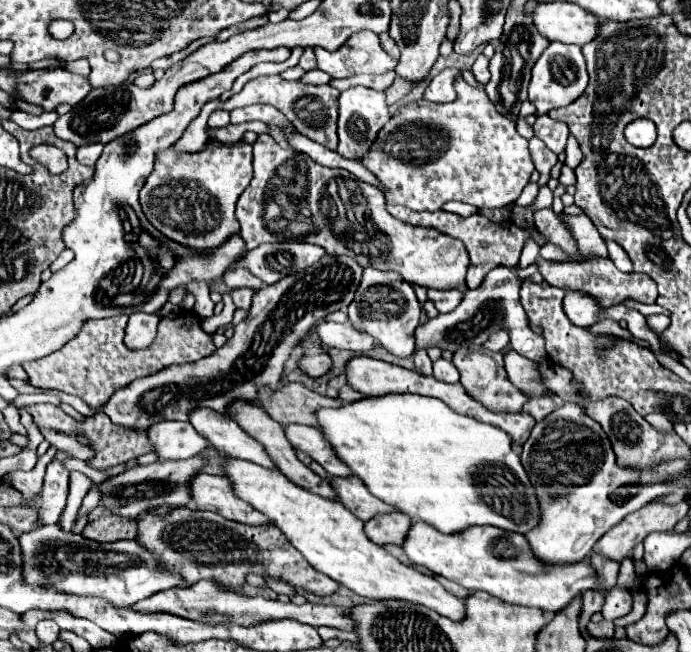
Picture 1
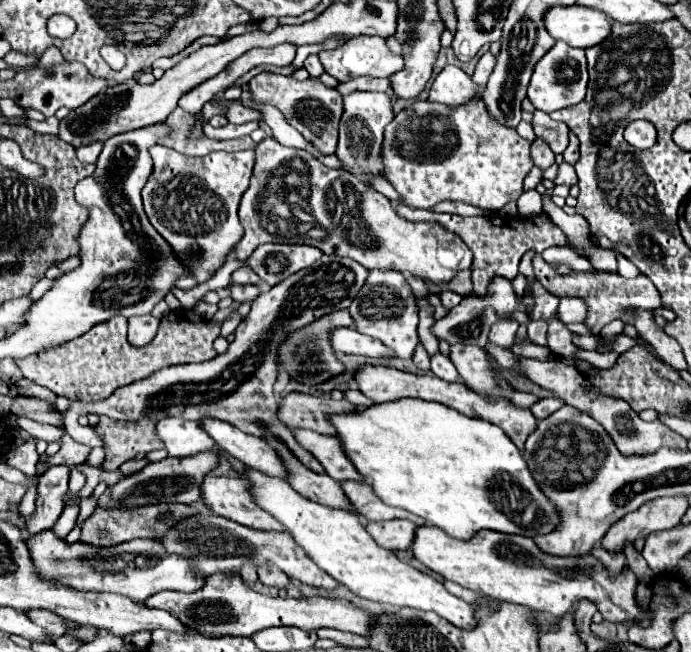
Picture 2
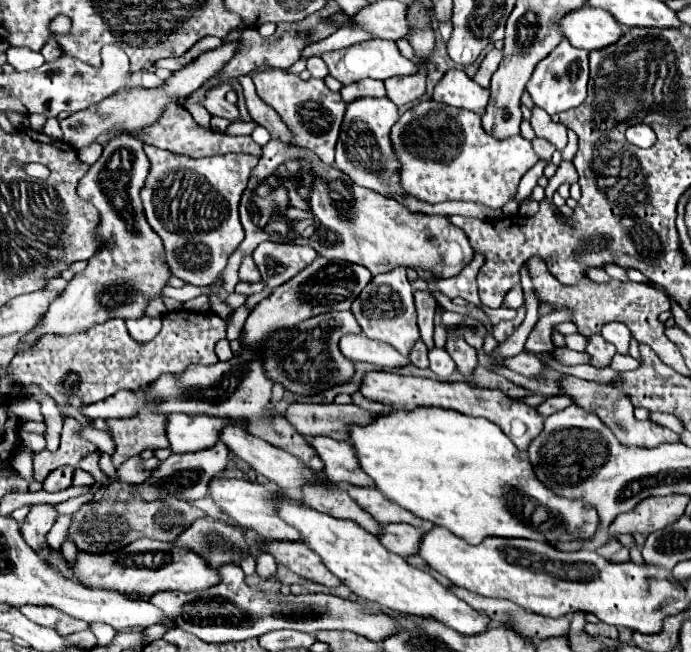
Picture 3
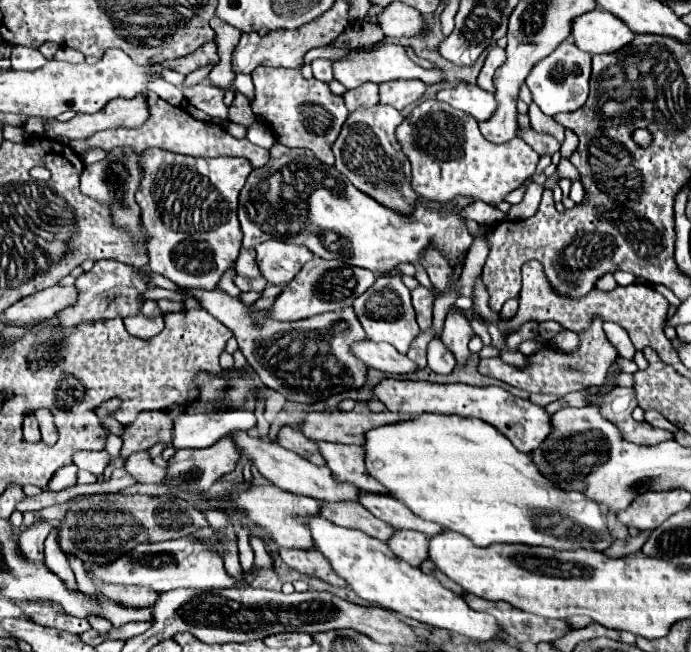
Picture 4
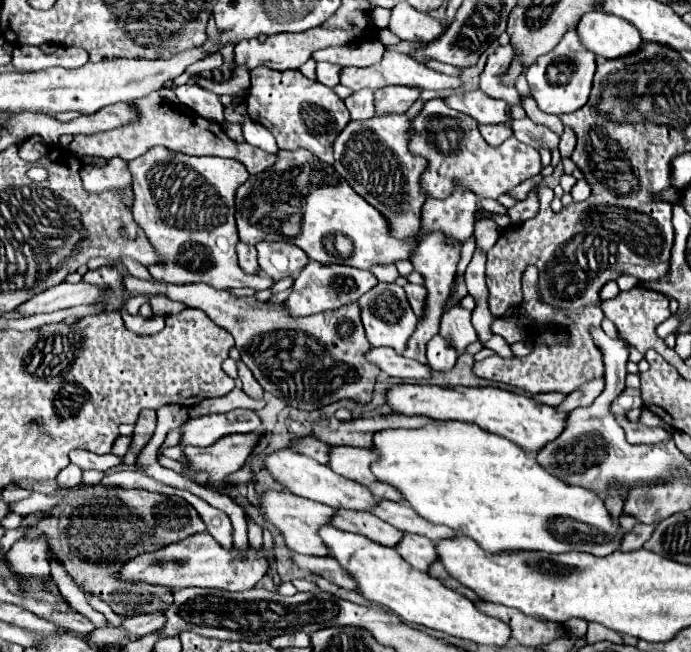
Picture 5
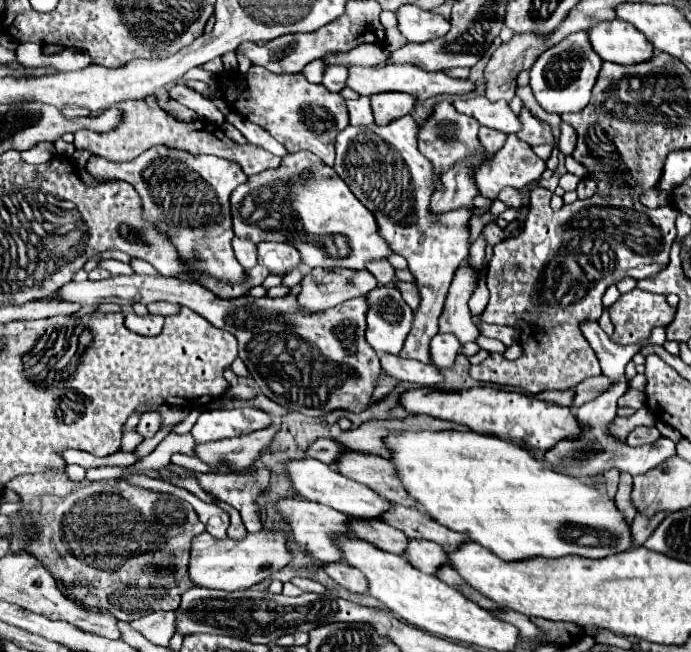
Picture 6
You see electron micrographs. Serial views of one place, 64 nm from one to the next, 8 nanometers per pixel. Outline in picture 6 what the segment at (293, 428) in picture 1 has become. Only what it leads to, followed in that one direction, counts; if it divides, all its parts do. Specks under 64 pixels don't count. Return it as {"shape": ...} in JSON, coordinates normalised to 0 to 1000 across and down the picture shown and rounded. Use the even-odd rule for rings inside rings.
{"shape":[[[498,690],[486,706],[489,724],[509,733],[544,758],[582,776],[602,776],[602,770],[588,758],[579,736],[570,730],[570,715],[544,696],[527,696],[515,690]]]}

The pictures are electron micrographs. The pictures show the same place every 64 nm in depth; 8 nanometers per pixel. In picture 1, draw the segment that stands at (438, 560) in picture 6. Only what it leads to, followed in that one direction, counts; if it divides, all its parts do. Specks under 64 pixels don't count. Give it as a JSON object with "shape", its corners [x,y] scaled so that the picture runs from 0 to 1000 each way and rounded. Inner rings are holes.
{"shape":[[[570,782],[564,788],[533,798],[527,804],[527,816],[538,831],[544,831],[550,837],[553,834],[576,834],[579,837],[593,804],[596,804],[596,798],[585,785]]]}

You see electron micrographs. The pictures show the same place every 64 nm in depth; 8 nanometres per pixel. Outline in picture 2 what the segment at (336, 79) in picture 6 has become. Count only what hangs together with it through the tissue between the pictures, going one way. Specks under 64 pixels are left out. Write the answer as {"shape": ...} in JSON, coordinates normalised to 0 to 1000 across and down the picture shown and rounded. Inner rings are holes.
{"shape":[[[449,83],[449,86],[443,89],[440,104],[446,107],[446,113],[449,113],[449,117],[463,117],[463,113],[469,110],[469,104],[466,104],[466,98],[463,98],[463,92],[460,92],[460,86],[457,86],[457,83]]]}

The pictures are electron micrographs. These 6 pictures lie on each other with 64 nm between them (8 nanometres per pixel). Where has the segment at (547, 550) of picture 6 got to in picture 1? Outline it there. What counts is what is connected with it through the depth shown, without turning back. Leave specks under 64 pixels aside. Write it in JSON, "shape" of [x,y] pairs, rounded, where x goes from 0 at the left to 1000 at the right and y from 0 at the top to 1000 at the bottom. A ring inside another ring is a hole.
{"shape":[[[608,604],[527,607],[521,613],[512,613],[512,617],[504,617],[504,620],[492,623],[492,626],[460,626],[454,632],[454,638],[460,644],[460,656],[469,669],[469,675],[480,684],[486,699],[509,721],[509,727],[518,730],[544,764],[550,764],[553,770],[559,770],[570,779],[579,779],[596,798],[611,798],[611,801],[634,810],[637,816],[645,816],[645,819],[666,816],[666,813],[671,813],[677,807],[686,807],[686,804],[695,804],[695,807],[698,804],[712,804],[712,807],[721,807],[726,813],[741,813],[741,816],[761,819],[764,813],[770,813],[779,804],[779,767],[776,767],[773,748],[764,736],[764,727],[753,712],[753,699],[741,690],[741,675],[735,672],[735,666],[729,660],[712,653],[712,650],[700,650],[700,647],[692,647],[680,638],[669,638],[663,632],[654,632],[640,613],[631,613],[625,607],[608,607]]]}

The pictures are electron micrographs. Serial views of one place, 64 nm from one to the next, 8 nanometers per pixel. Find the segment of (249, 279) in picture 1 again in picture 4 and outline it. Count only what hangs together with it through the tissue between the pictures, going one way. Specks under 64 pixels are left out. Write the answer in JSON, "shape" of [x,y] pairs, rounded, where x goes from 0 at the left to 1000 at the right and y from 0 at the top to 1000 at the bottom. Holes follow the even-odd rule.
{"shape":[[[347,380],[347,393],[344,393],[344,399],[342,399],[342,417],[344,417],[347,423],[353,423],[353,426],[373,426],[373,423],[376,423],[368,383]]]}

